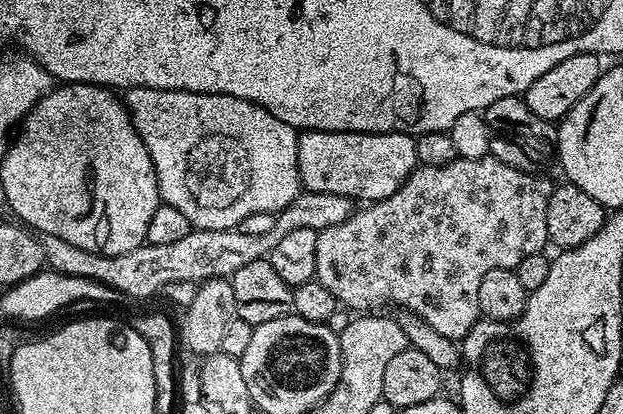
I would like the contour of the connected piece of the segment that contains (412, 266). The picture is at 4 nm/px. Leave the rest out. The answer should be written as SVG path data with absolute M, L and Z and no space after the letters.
M491 155L467 160L459 158L444 166L421 165L415 168L413 174L402 183L400 190L396 190L396 194L359 207L344 222L340 222L340 226L328 226L323 232L318 233L314 275L320 283L328 286L328 290L332 290L332 294L338 299L343 309L349 309L354 314L366 314L373 309L370 308L373 304L399 304L400 307L406 308L402 310L417 316L428 326L432 326L436 334L455 342L461 342L468 334L468 330L472 330L472 326L480 318L478 295L480 294L480 282L484 282L484 274L488 274L488 270L500 270L501 268L517 269L518 264L524 262L524 258L543 251L547 247L548 202L555 190L555 185L541 180L540 177L541 175L533 172L516 170Z

